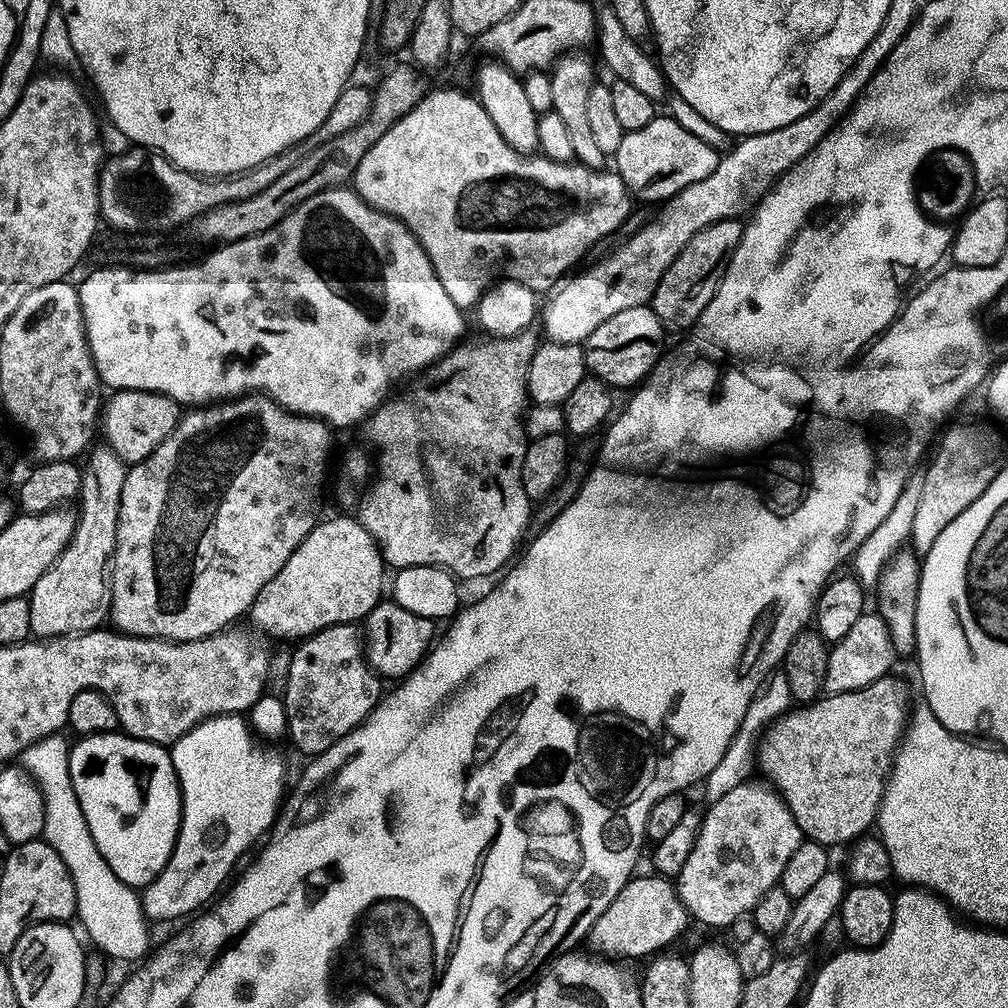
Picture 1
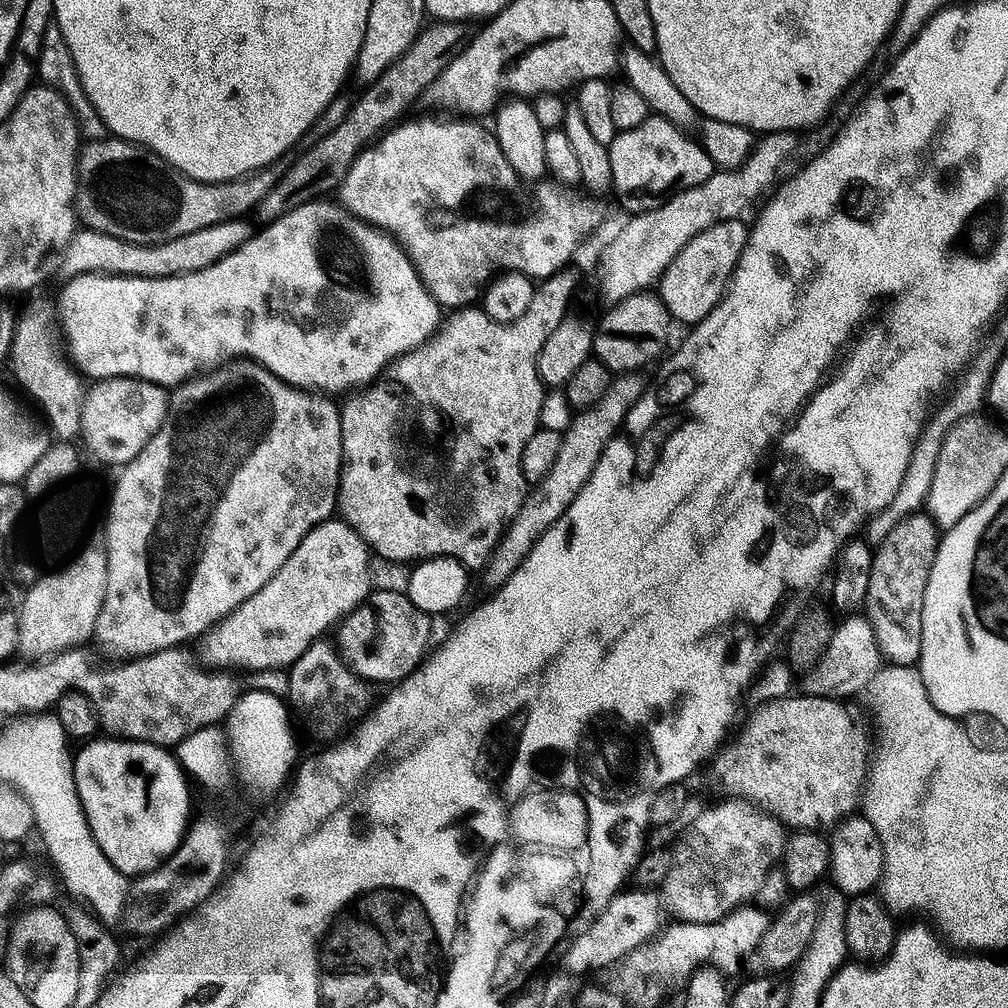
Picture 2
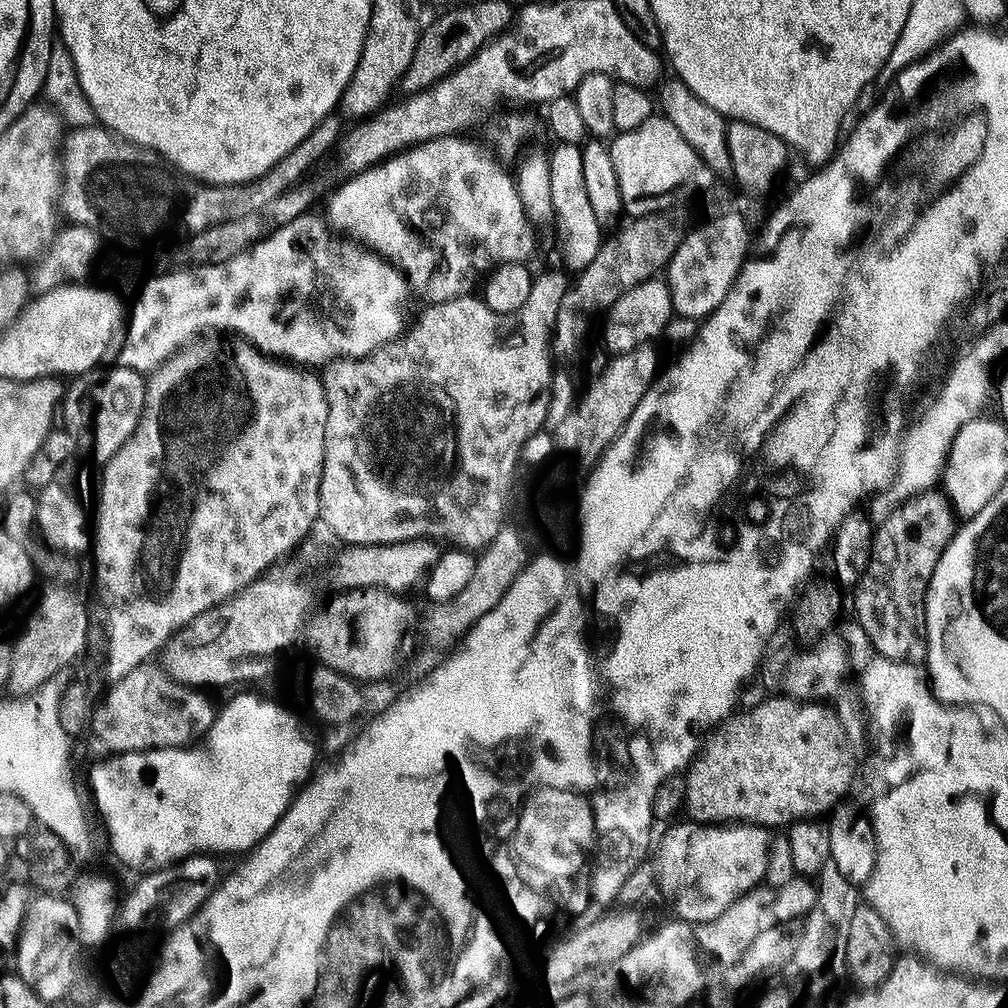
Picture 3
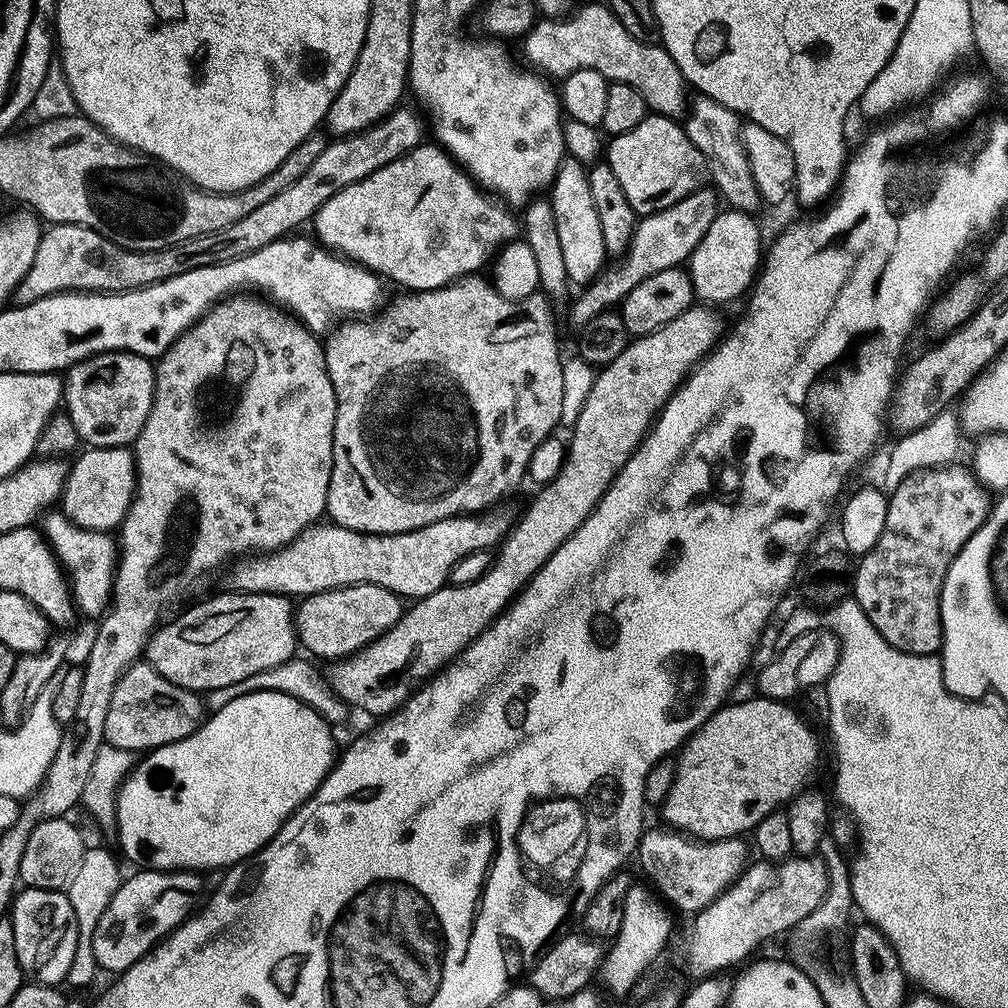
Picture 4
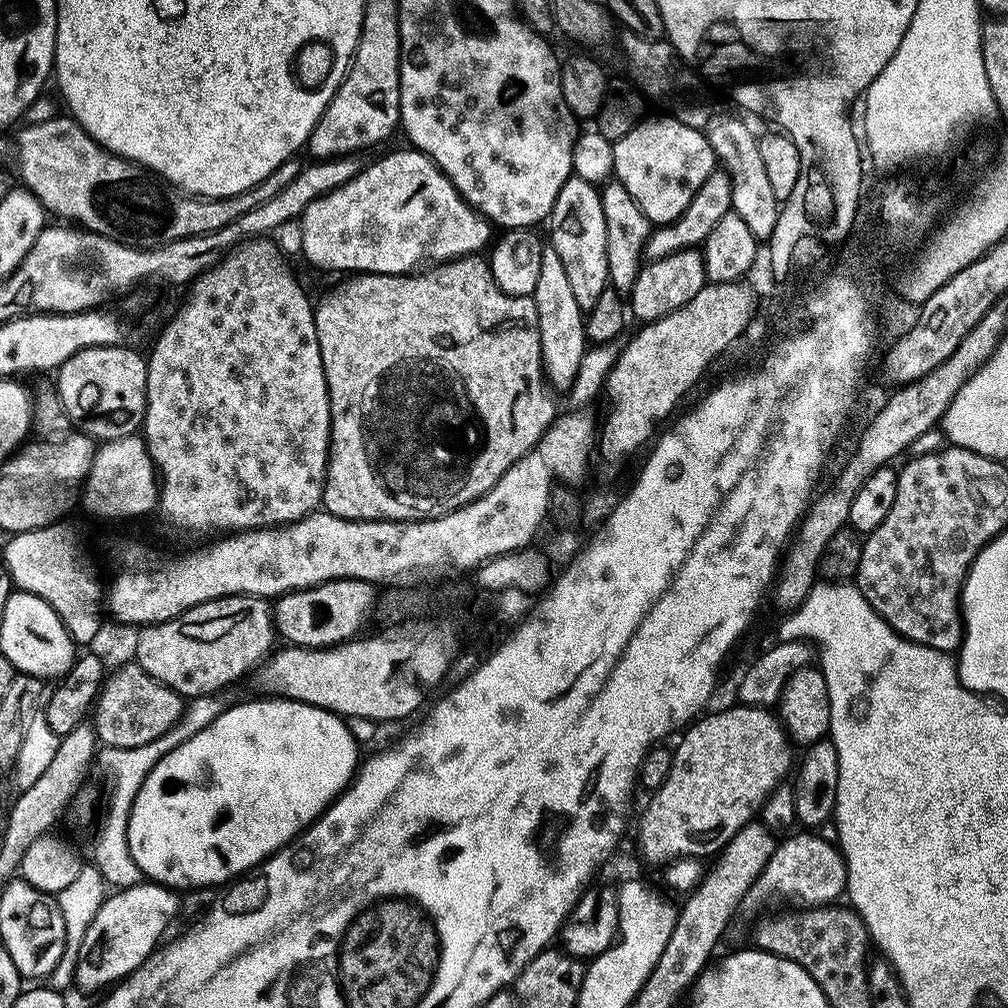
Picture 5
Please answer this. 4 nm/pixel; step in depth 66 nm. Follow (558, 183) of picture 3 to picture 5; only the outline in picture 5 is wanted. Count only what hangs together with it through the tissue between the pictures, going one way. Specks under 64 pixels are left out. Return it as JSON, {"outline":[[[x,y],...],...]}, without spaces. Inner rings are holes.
{"outline":[[[575,174],[562,186],[558,198],[554,202],[554,210],[546,221],[546,227],[552,231],[550,247],[562,258],[562,267],[566,269],[566,278],[570,281],[570,290],[574,290],[574,298],[578,306],[585,310],[592,308],[598,302],[598,294],[609,287],[608,259],[606,258],[606,214],[602,214],[600,188],[595,183],[584,181]]]}

